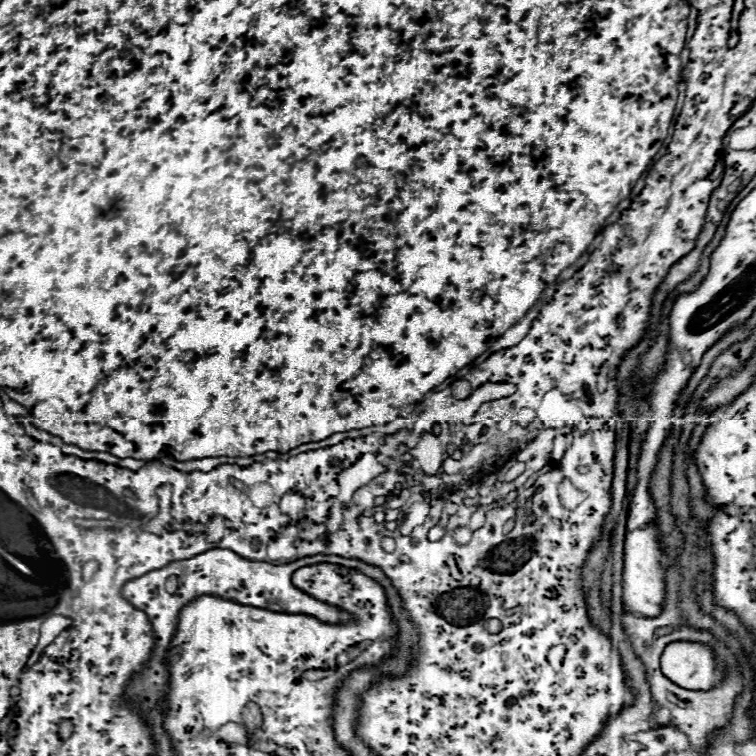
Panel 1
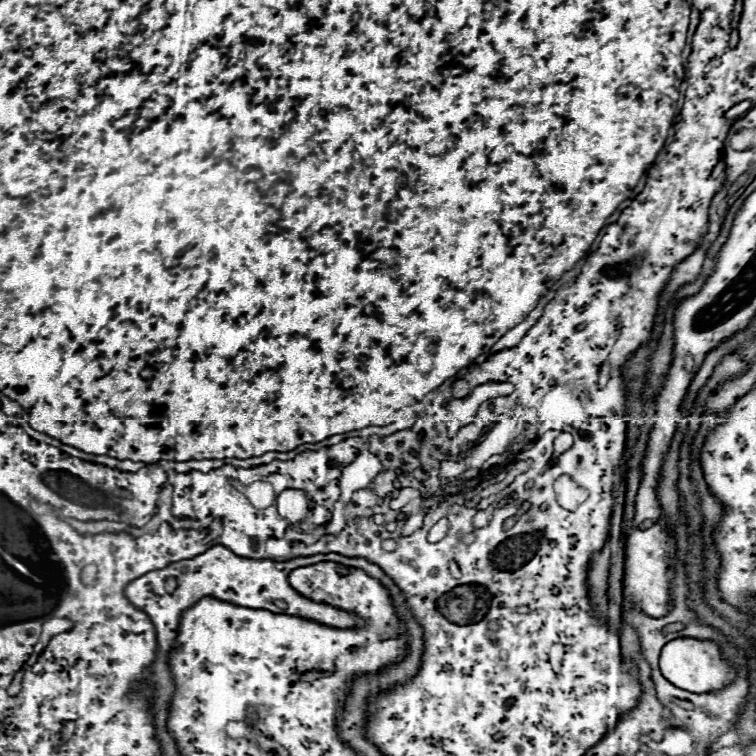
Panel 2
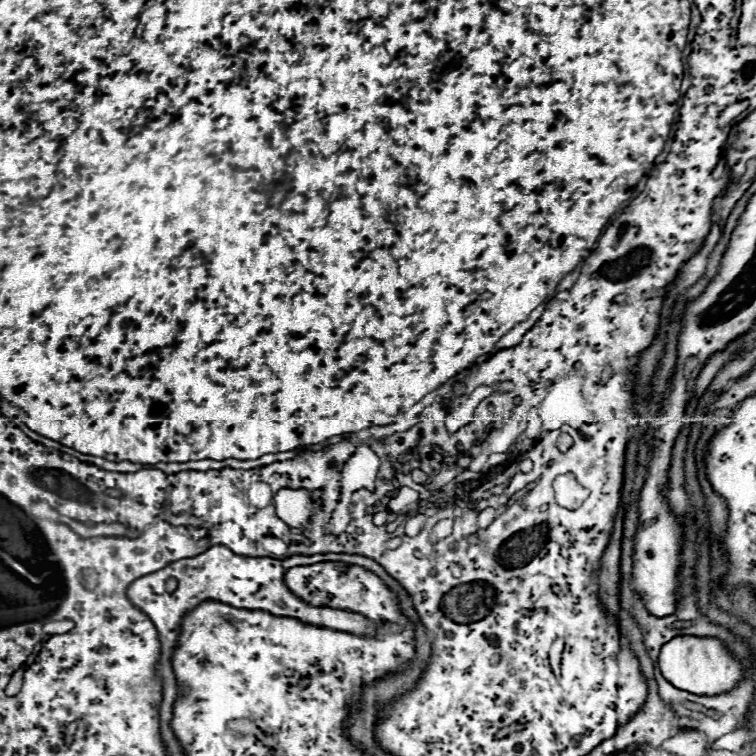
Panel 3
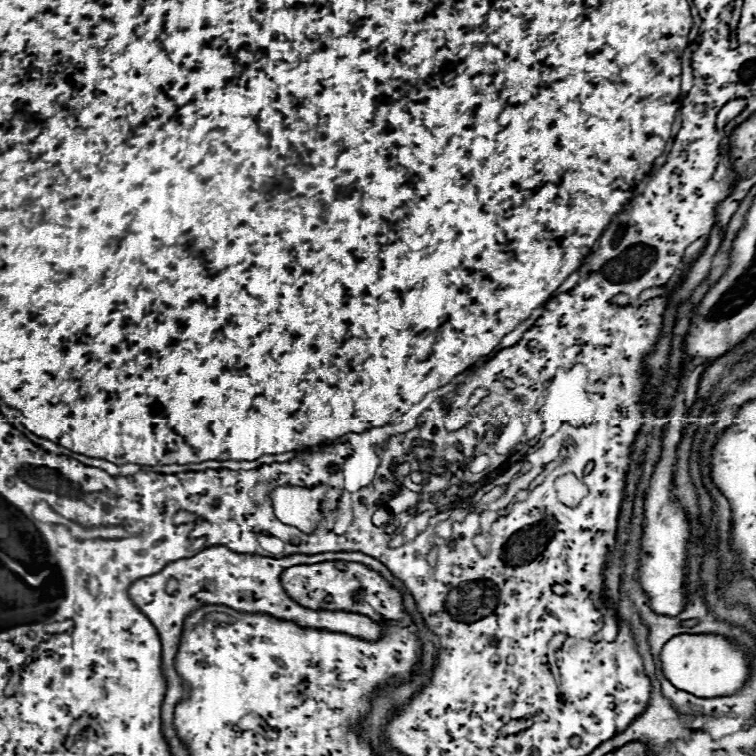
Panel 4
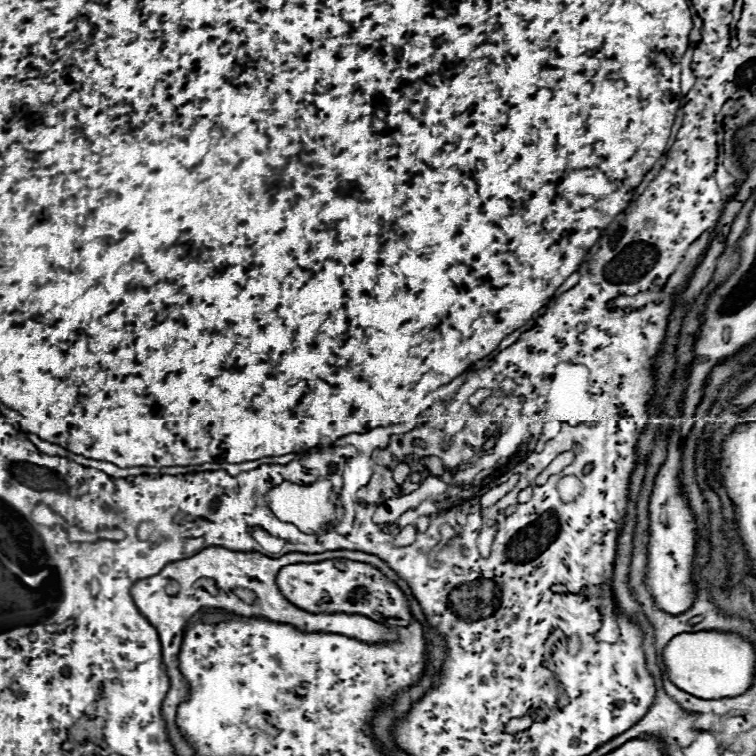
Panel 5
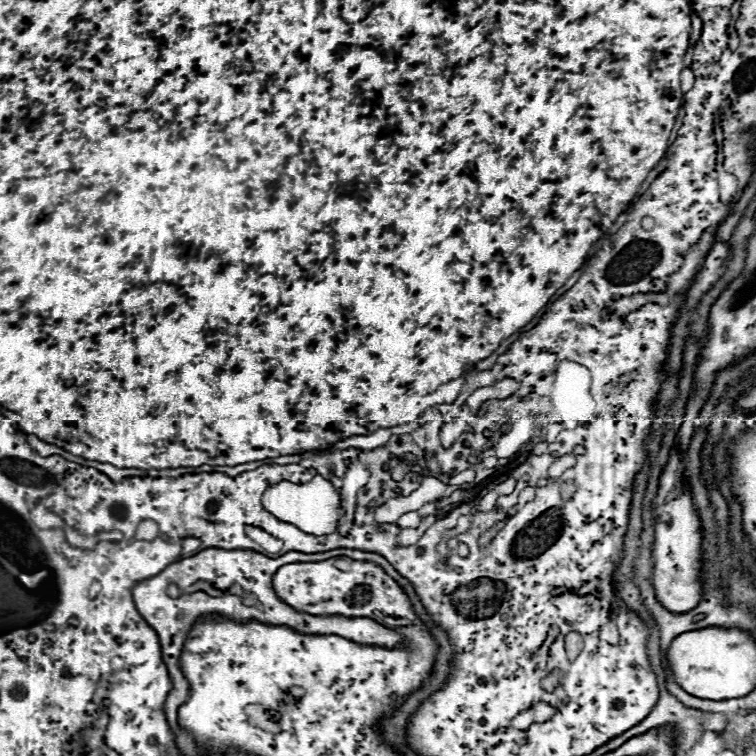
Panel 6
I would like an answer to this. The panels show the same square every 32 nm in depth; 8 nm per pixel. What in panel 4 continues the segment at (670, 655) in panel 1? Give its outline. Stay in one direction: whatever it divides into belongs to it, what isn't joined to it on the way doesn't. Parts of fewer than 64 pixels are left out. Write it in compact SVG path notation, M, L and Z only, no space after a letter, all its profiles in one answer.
M682 634L668 640L660 652L660 668L664 676L680 690L702 698L728 696L738 692L748 678L748 656L732 642L716 634Z

